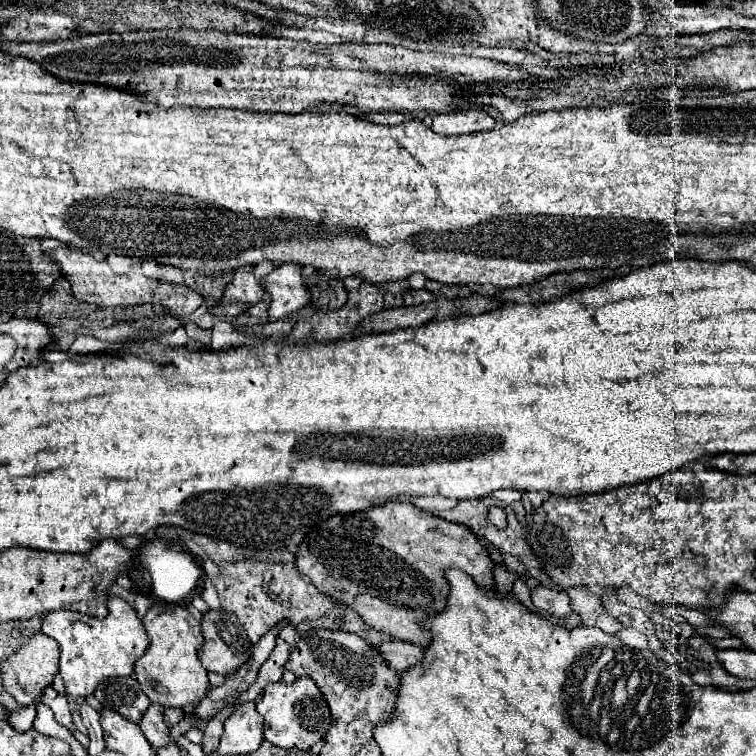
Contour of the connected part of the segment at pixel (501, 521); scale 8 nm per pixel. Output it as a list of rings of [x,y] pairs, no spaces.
[[[491,506],[489,508],[489,522],[495,524],[497,528],[505,528],[507,526],[507,520],[505,520],[505,512],[497,506]]]

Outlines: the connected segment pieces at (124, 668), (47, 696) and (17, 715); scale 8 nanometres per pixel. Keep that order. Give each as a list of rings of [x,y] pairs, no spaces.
[[[109,598],[109,616],[97,620],[77,612],[51,612],[45,616],[41,632],[55,638],[61,646],[61,666],[59,674],[65,682],[67,694],[73,698],[93,696],[95,688],[109,676],[129,676],[133,674],[135,662],[147,652],[149,636],[137,612],[121,598]]]
[[[49,686],[43,692],[43,704],[47,704],[53,710],[53,714],[55,714],[55,718],[57,718],[57,722],[61,726],[65,726],[67,730],[75,730],[75,724],[73,724],[73,718],[71,718],[71,710],[69,710],[69,704],[67,704],[67,698],[65,696],[57,694]]]
[[[25,706],[25,708],[19,708],[15,712],[11,712],[11,718],[9,722],[17,728],[17,730],[29,730],[31,724],[33,724],[33,718],[35,718],[35,708],[33,706]]]

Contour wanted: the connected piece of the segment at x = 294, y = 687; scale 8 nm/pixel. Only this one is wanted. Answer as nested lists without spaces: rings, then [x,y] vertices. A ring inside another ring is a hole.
[[[297,678],[293,684],[277,682],[265,686],[265,692],[257,702],[257,712],[265,720],[263,738],[279,748],[309,750],[325,736],[325,730],[331,722],[327,702],[311,678]]]

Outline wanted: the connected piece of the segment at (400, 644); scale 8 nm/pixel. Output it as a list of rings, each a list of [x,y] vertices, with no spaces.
[[[393,640],[380,644],[379,650],[383,654],[383,658],[389,662],[389,666],[393,666],[393,670],[397,672],[407,672],[411,666],[423,662],[423,650],[417,644],[409,644],[404,641]]]

